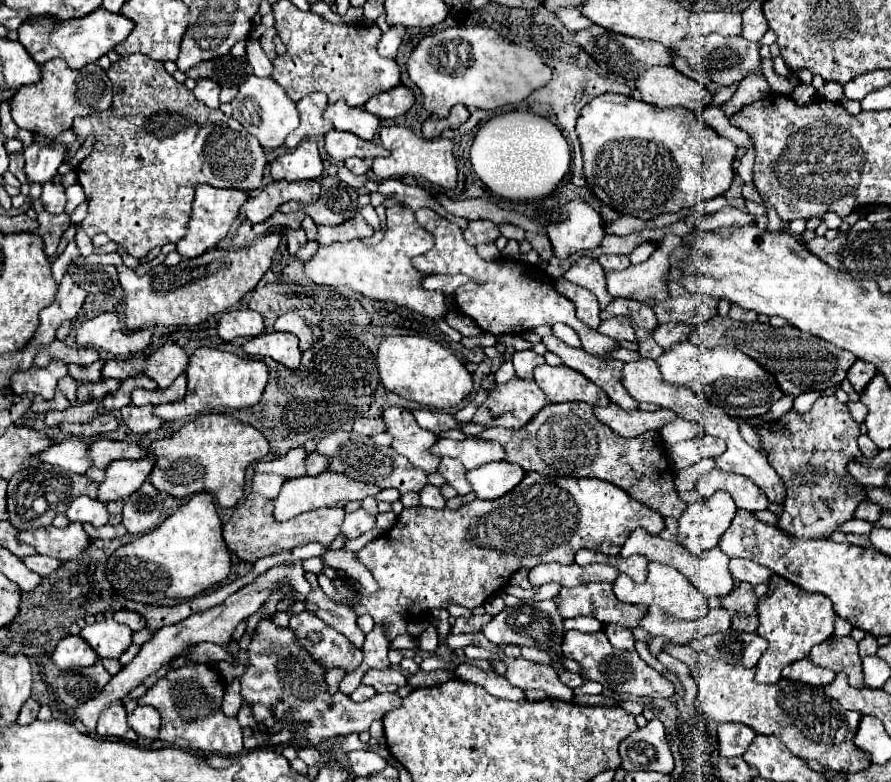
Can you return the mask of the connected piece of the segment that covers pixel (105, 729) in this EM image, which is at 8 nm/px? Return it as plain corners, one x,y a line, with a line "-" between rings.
115,703
113,707
107,707
101,713
101,719
97,723
95,733
99,737
119,737
125,741
135,741
137,735
127,723
127,711
121,703

